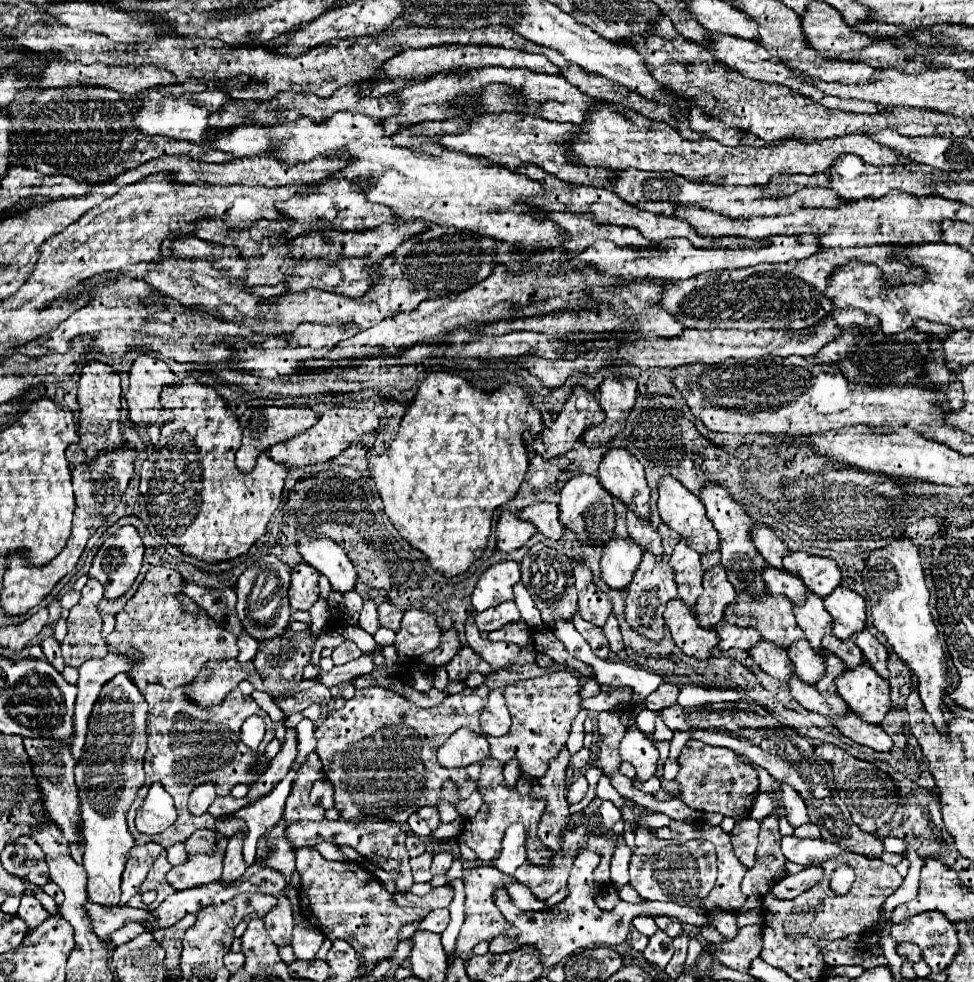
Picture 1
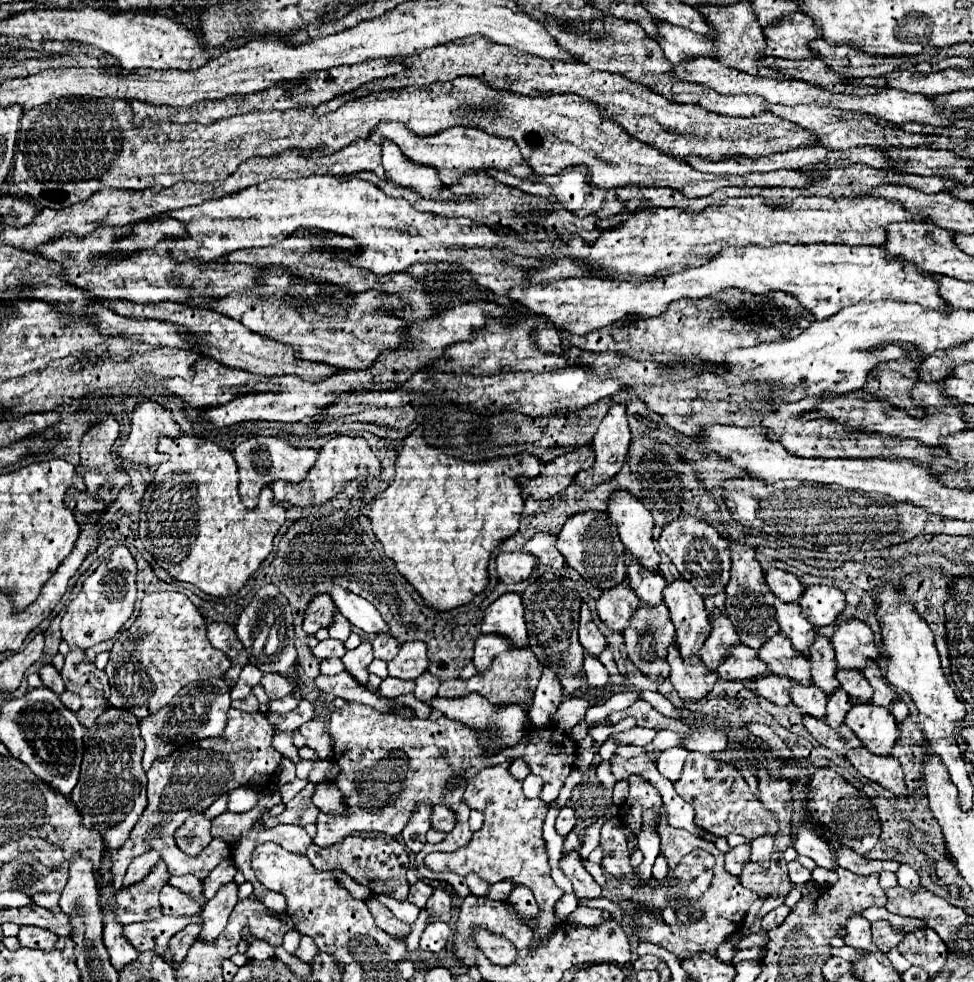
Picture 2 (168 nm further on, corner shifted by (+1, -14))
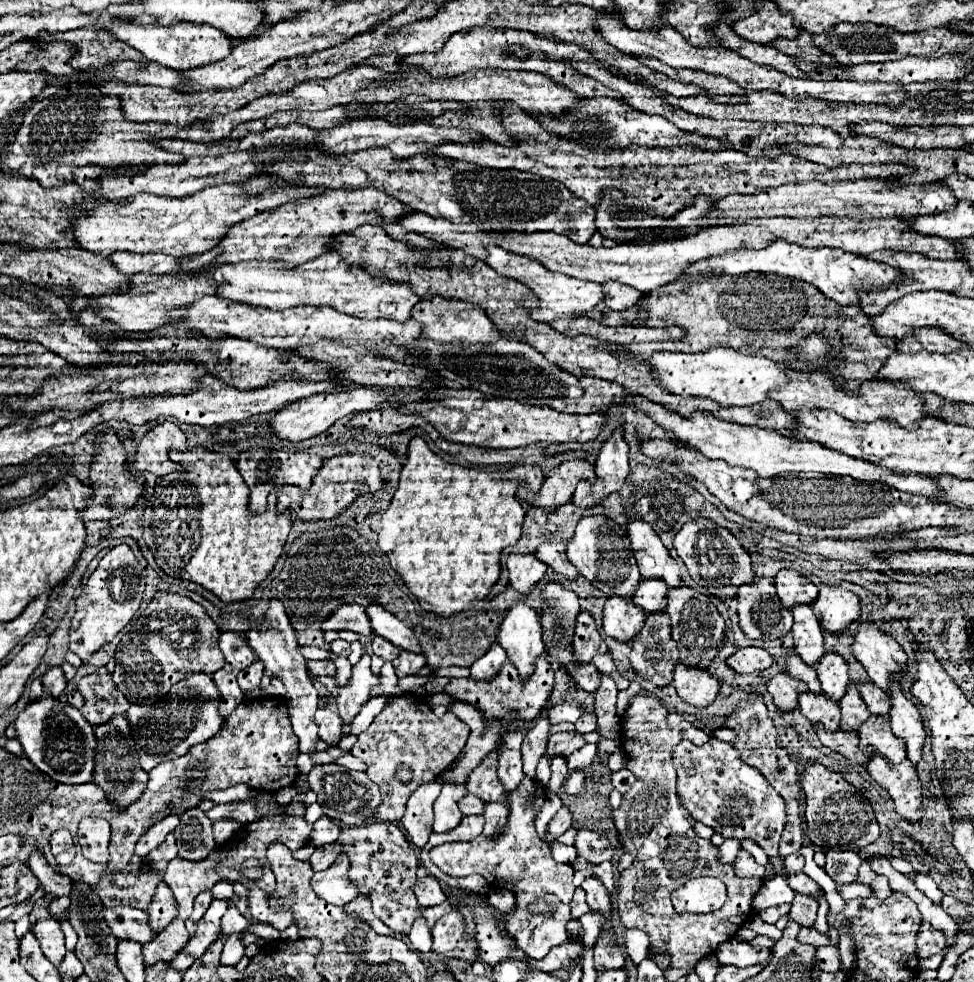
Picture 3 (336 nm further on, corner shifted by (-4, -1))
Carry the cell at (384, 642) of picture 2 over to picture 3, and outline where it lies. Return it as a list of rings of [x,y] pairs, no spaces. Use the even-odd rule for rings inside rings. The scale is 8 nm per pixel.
[[[374,635],[374,639],[372,639],[372,653],[382,657],[384,661],[394,661],[400,655],[400,649],[392,647],[392,643],[388,643],[386,639],[380,639],[378,635]]]

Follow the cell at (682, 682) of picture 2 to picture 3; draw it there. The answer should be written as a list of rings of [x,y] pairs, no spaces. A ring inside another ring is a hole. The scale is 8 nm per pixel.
[[[682,663],[676,665],[672,685],[678,697],[694,707],[708,707],[710,703],[714,703],[720,689],[720,681],[712,677],[708,671],[684,667]]]

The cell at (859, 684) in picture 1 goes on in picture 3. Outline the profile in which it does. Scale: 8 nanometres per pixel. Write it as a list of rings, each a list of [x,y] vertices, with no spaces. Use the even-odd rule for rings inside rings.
[[[872,715],[868,719],[868,723],[864,723],[864,727],[860,727],[858,737],[860,737],[862,747],[868,747],[868,745],[874,747],[874,751],[878,755],[882,755],[884,759],[888,759],[892,763],[892,767],[906,759],[904,743],[900,743],[900,739],[896,739],[896,735],[892,735],[890,723],[882,717]]]

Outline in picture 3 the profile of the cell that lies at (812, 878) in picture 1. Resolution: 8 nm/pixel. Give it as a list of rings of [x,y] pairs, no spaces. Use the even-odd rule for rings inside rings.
[[[778,905],[778,907],[768,907],[760,913],[760,919],[764,923],[776,923],[782,915],[786,915],[790,911],[790,905]]]

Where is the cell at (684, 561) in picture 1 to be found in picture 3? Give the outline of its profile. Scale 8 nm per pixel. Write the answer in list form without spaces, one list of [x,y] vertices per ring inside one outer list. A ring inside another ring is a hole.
[[[678,587],[676,591],[670,589],[668,593],[666,613],[670,615],[672,639],[676,641],[676,647],[680,651],[680,661],[688,667],[708,669],[724,643],[724,619],[716,611],[716,605],[706,595],[690,587]]]

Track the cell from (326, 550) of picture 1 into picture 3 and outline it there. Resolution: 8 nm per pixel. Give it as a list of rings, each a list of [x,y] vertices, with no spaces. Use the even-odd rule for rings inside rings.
[[[370,603],[366,605],[370,623],[374,627],[374,633],[384,637],[386,641],[390,641],[392,645],[404,649],[404,651],[412,651],[412,653],[422,653],[422,647],[414,635],[414,631],[410,627],[406,627],[400,619],[396,619],[392,613],[388,613],[382,605],[378,603]]]

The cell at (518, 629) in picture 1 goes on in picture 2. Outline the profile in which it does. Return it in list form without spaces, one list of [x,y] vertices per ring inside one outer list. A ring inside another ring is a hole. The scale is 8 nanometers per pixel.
[[[509,650],[496,656],[485,672],[475,674],[469,680],[455,678],[449,682],[441,682],[439,696],[441,698],[461,698],[465,694],[479,692],[491,704],[507,704],[507,702],[515,702],[515,700],[531,702],[539,676],[541,676],[541,664],[531,650]]]

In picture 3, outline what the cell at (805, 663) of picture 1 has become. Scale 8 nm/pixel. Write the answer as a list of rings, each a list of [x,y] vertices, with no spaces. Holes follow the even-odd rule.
[[[802,693],[800,695],[800,711],[810,721],[810,725],[822,725],[826,731],[840,729],[840,709],[830,699],[822,699],[820,695]]]

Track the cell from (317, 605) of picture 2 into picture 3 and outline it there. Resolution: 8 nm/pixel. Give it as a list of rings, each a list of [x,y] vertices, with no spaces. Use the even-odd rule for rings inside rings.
[[[344,605],[336,615],[330,615],[322,623],[324,631],[354,631],[358,635],[370,635],[372,625],[362,605]]]

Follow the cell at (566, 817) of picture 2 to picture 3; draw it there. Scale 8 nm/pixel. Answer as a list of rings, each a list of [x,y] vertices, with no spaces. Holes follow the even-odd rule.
[[[562,807],[556,815],[554,815],[554,819],[548,823],[548,829],[546,829],[546,839],[544,841],[554,841],[554,839],[558,839],[566,829],[570,829],[570,825],[572,825],[572,815],[570,815],[570,811],[566,809],[566,807]]]

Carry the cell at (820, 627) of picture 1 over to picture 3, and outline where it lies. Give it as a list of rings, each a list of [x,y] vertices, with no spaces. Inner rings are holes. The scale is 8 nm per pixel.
[[[826,653],[824,659],[820,659],[820,663],[816,665],[816,673],[822,683],[824,695],[838,703],[844,697],[846,687],[850,683],[846,661],[838,653]]]

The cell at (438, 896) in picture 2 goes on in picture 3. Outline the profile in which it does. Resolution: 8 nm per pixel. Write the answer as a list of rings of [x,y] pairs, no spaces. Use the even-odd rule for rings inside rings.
[[[444,901],[442,905],[436,905],[436,907],[428,907],[428,909],[424,909],[424,919],[426,919],[426,923],[428,923],[428,927],[432,929],[434,927],[434,923],[442,917],[442,915],[446,915],[446,913],[450,913],[452,911],[452,903],[448,903],[448,901]]]

